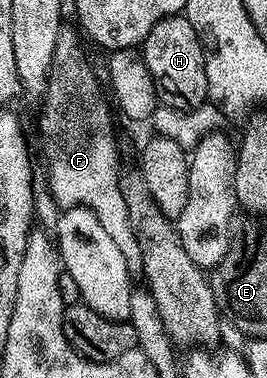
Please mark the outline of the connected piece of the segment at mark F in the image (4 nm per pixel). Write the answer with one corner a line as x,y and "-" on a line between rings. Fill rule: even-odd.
68,27
58,34
53,62
45,78
45,92
40,98
41,118
37,121
37,129
41,132
41,153
49,172
47,188
62,210
72,209
75,205
93,209
107,235
111,235
119,251
123,251
129,270
137,271
141,268
141,252
131,219
127,217
127,203
123,203
123,164
117,154
117,141
113,138
114,110
103,92
102,82
101,85
97,82
85,58
82,38
78,37

